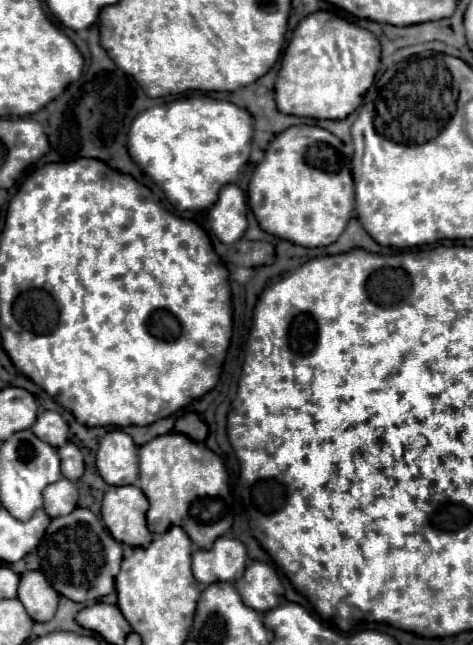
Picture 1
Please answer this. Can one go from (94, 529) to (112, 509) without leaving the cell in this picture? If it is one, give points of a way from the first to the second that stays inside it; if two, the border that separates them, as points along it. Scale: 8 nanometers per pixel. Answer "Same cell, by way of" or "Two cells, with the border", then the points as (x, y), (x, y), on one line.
Two cells, with the border (100, 517), (102, 518), (102, 522), (105, 524), (105, 527), (107, 527), (107, 529), (111, 532), (111, 535), (118, 542), (121, 542), (124, 547)

